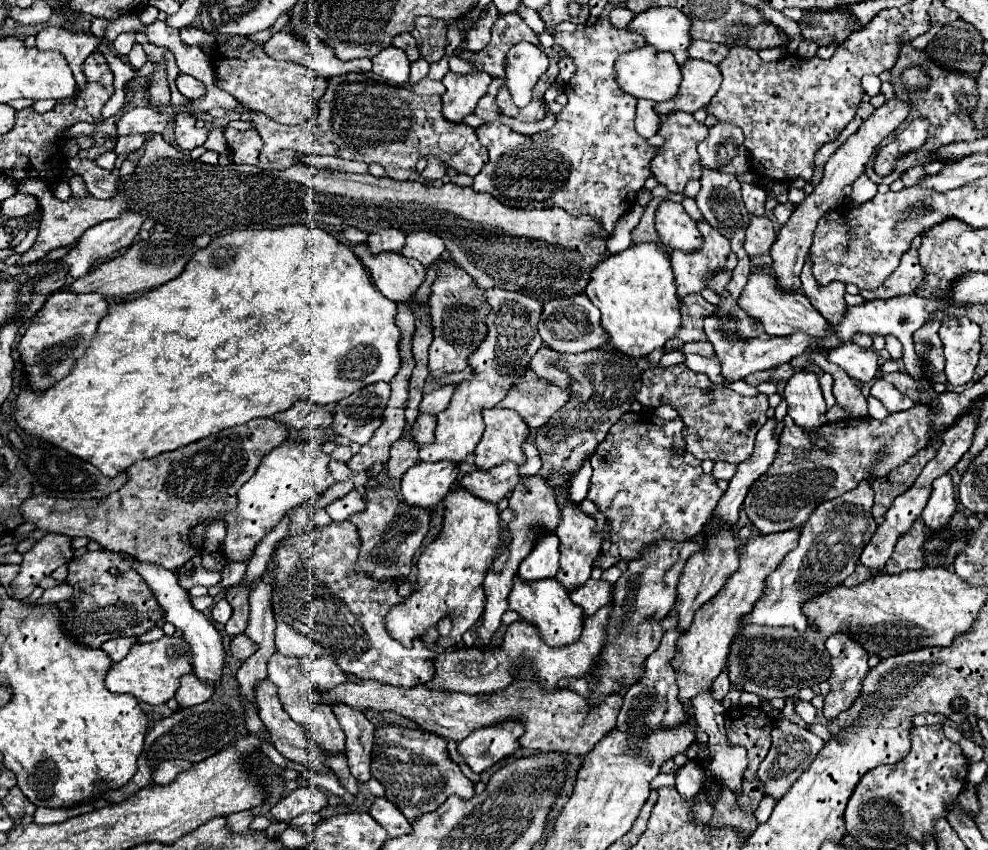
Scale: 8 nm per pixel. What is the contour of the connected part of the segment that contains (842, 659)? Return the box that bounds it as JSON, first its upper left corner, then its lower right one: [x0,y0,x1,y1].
[824,632,868,720]

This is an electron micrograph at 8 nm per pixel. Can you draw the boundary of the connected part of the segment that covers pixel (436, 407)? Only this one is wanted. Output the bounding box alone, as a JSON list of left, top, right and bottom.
[420,384,456,414]

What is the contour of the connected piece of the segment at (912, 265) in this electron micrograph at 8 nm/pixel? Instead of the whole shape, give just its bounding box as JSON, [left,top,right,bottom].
[860,248,924,300]

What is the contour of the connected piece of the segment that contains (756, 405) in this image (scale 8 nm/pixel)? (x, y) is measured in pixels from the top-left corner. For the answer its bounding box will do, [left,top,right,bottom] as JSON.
[638,364,770,464]

